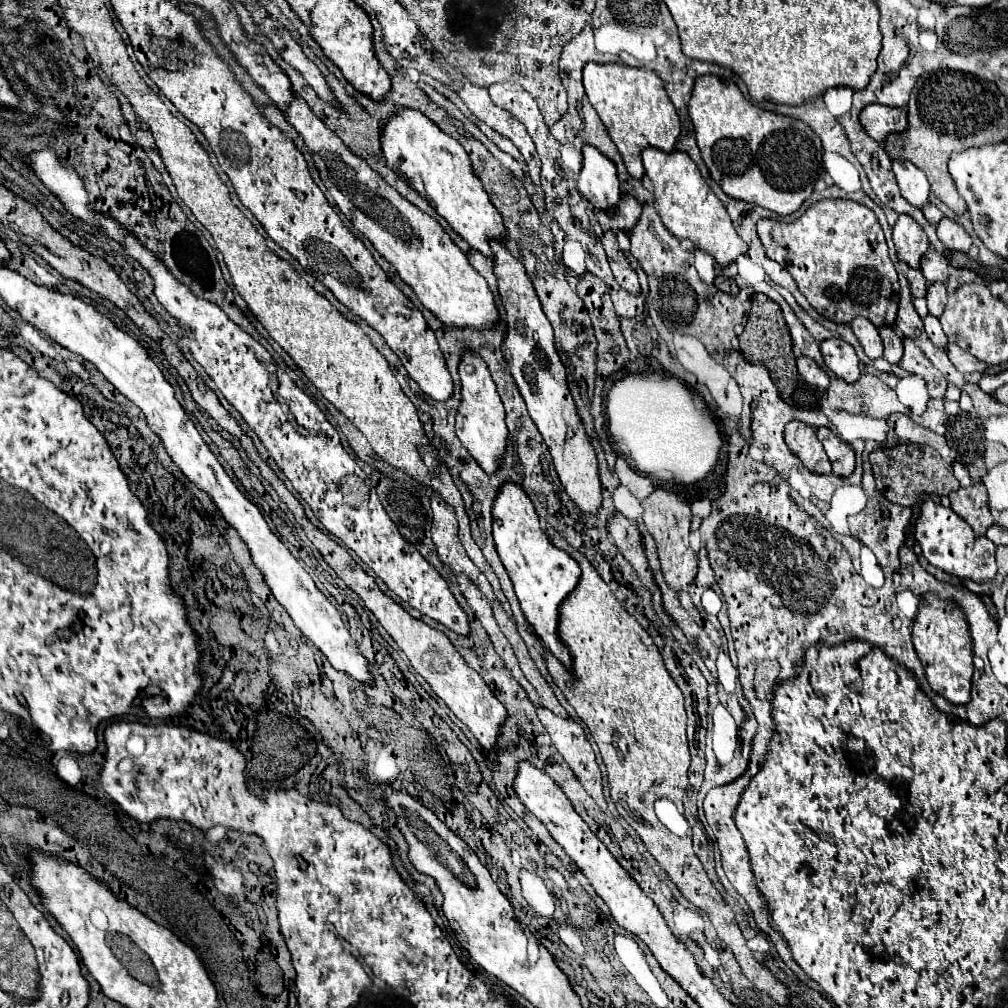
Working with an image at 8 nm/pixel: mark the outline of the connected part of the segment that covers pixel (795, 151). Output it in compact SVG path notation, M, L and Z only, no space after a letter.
M715 75L695 79L689 117L711 177L733 199L755 203L777 215L791 215L813 193L823 171L823 147L803 121L755 107L733 81L725 83Z

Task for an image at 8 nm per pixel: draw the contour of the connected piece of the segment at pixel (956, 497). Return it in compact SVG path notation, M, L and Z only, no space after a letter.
M969 485L961 487L959 491L949 493L951 509L963 517L977 535L985 535L985 531L993 525L993 515L987 505L985 485Z

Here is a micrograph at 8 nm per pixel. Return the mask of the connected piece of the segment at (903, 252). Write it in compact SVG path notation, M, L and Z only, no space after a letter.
M899 215L893 225L893 243L897 247L897 257L909 267L919 267L921 257L929 247L925 231L909 215Z

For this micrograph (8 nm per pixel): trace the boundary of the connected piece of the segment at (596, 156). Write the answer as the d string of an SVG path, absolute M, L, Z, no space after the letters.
M583 147L583 169L579 171L577 187L581 195L597 209L597 211L611 211L621 199L617 169L613 161L609 161L601 151L595 147Z

